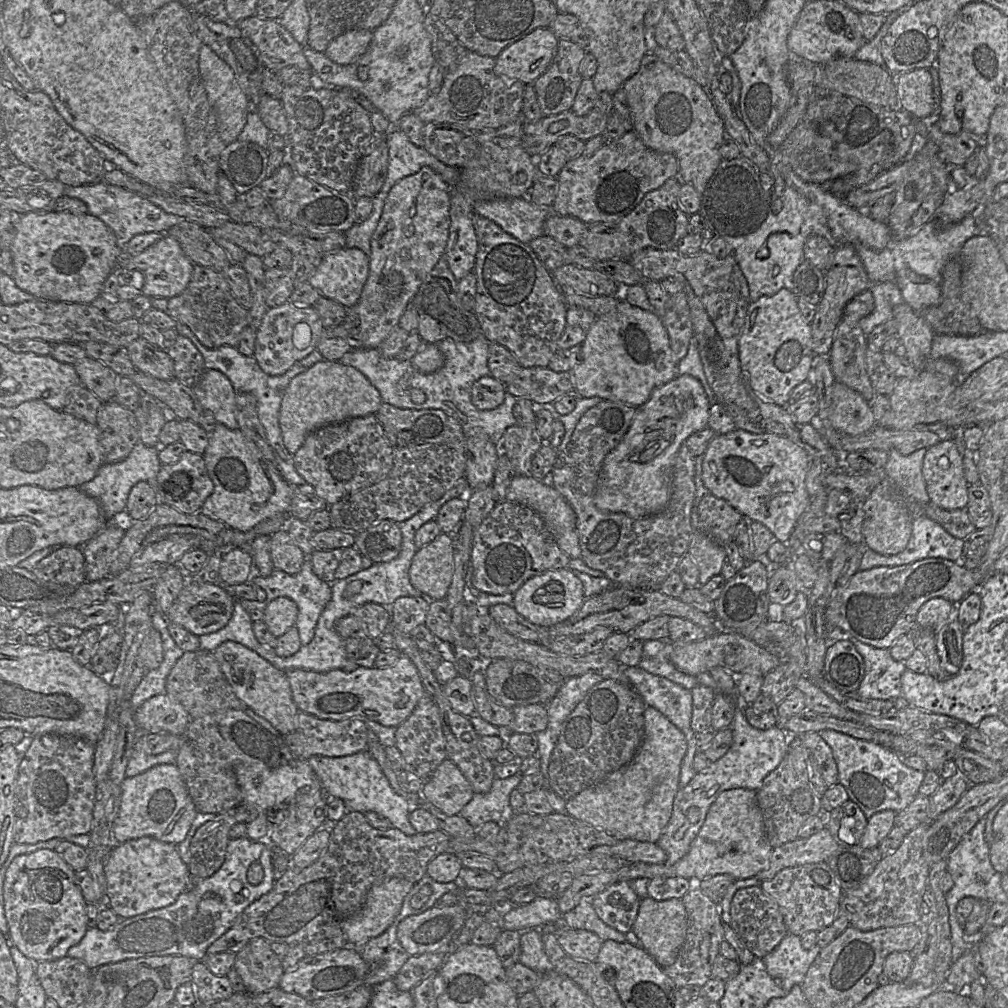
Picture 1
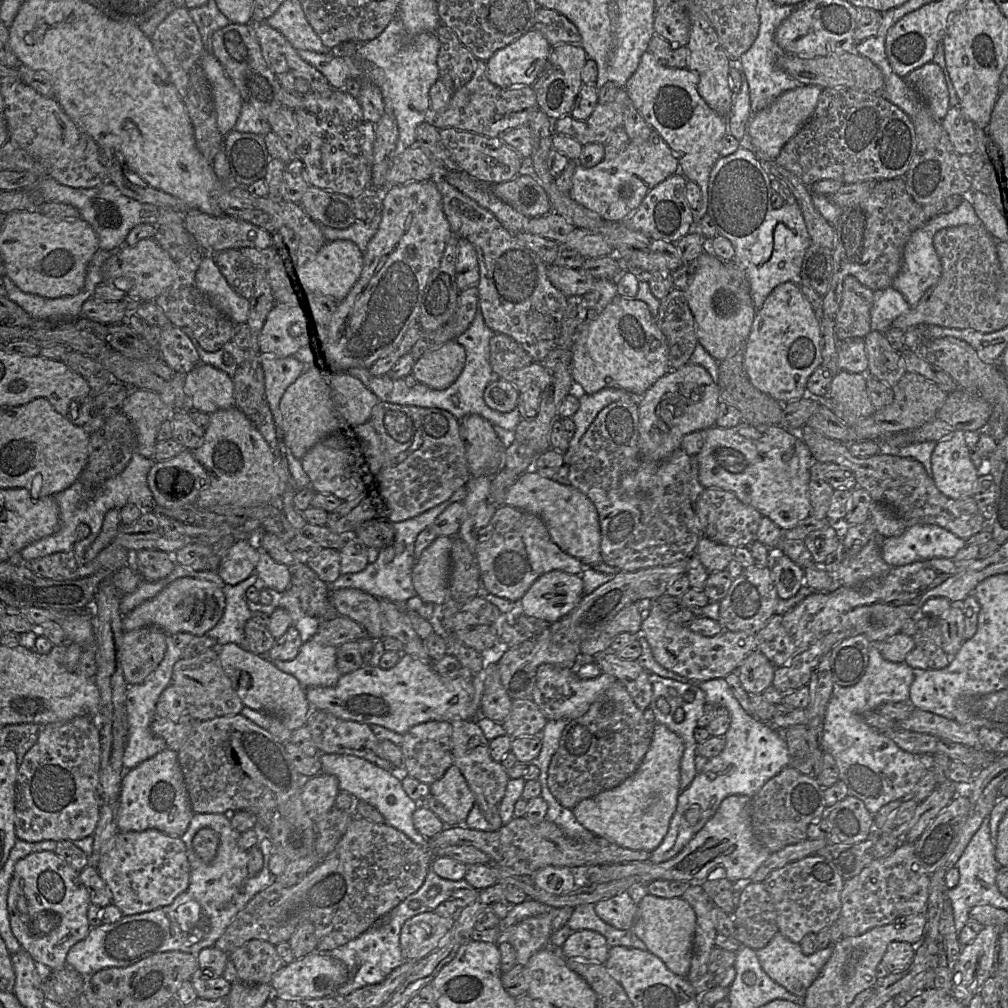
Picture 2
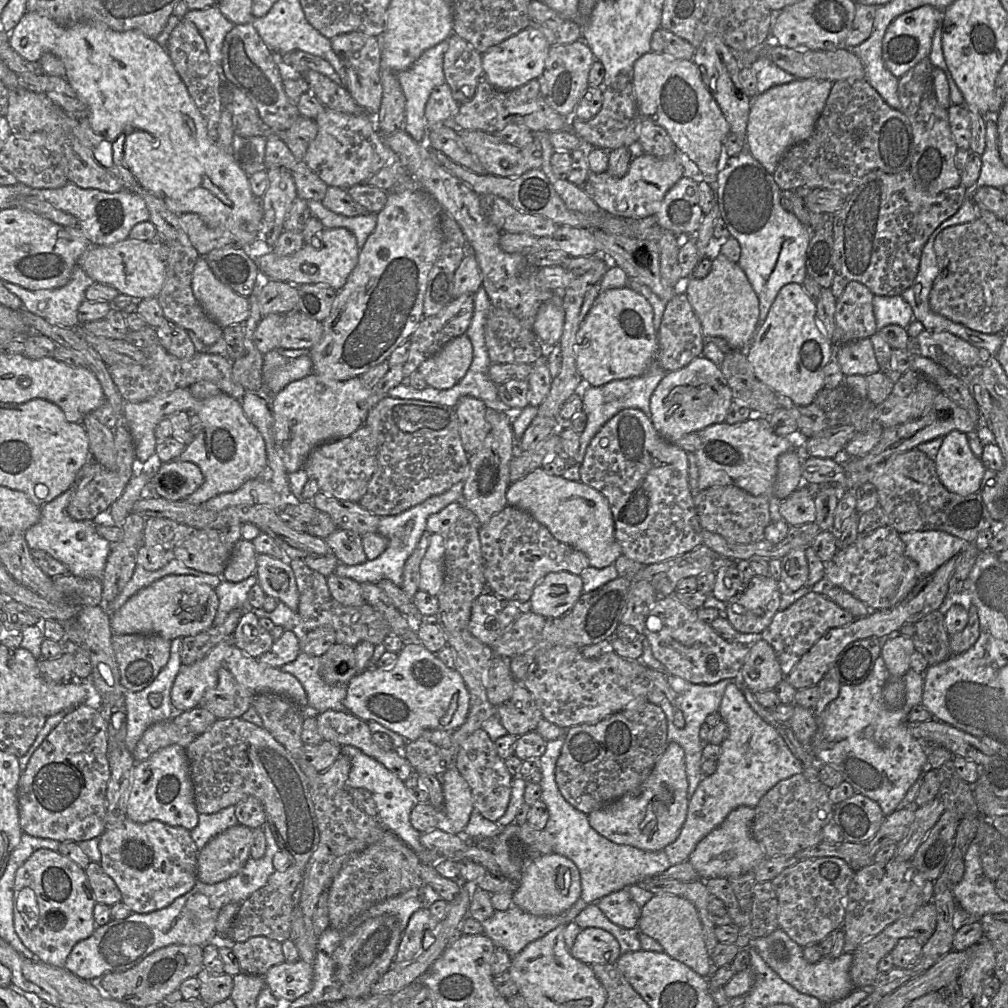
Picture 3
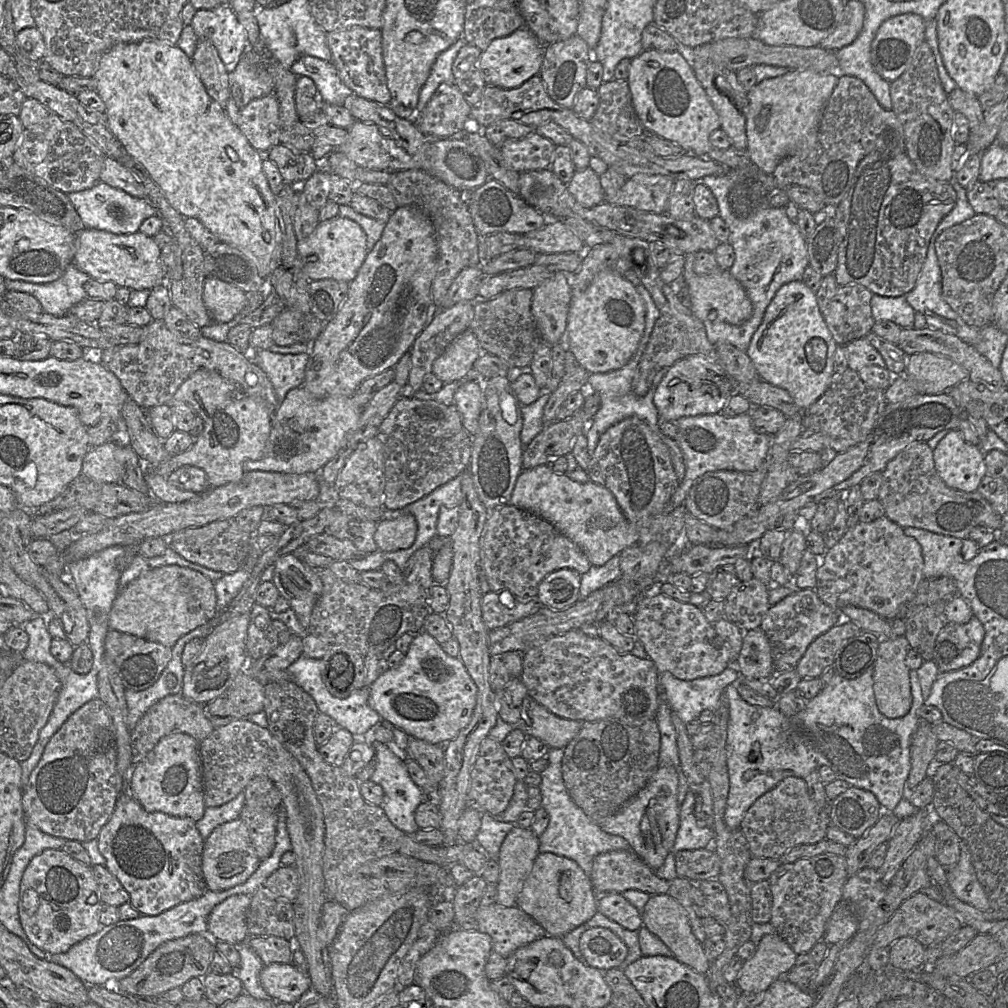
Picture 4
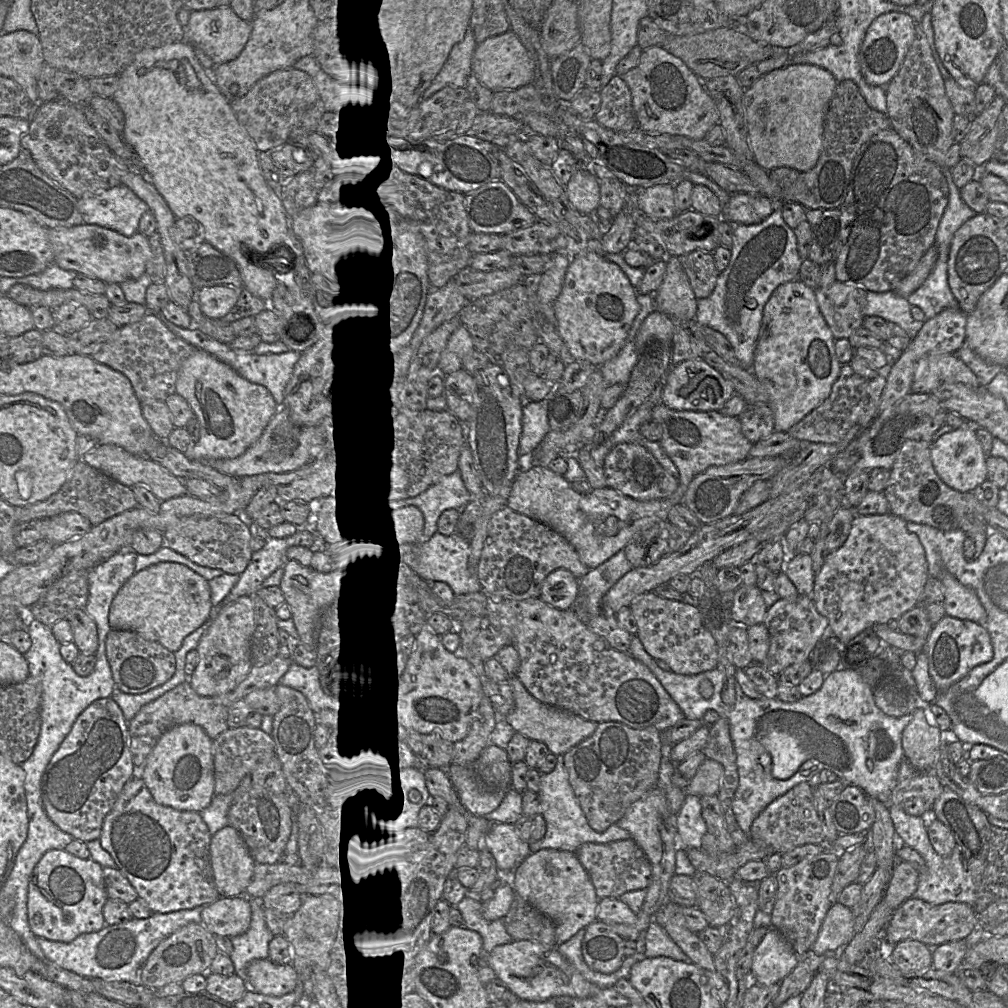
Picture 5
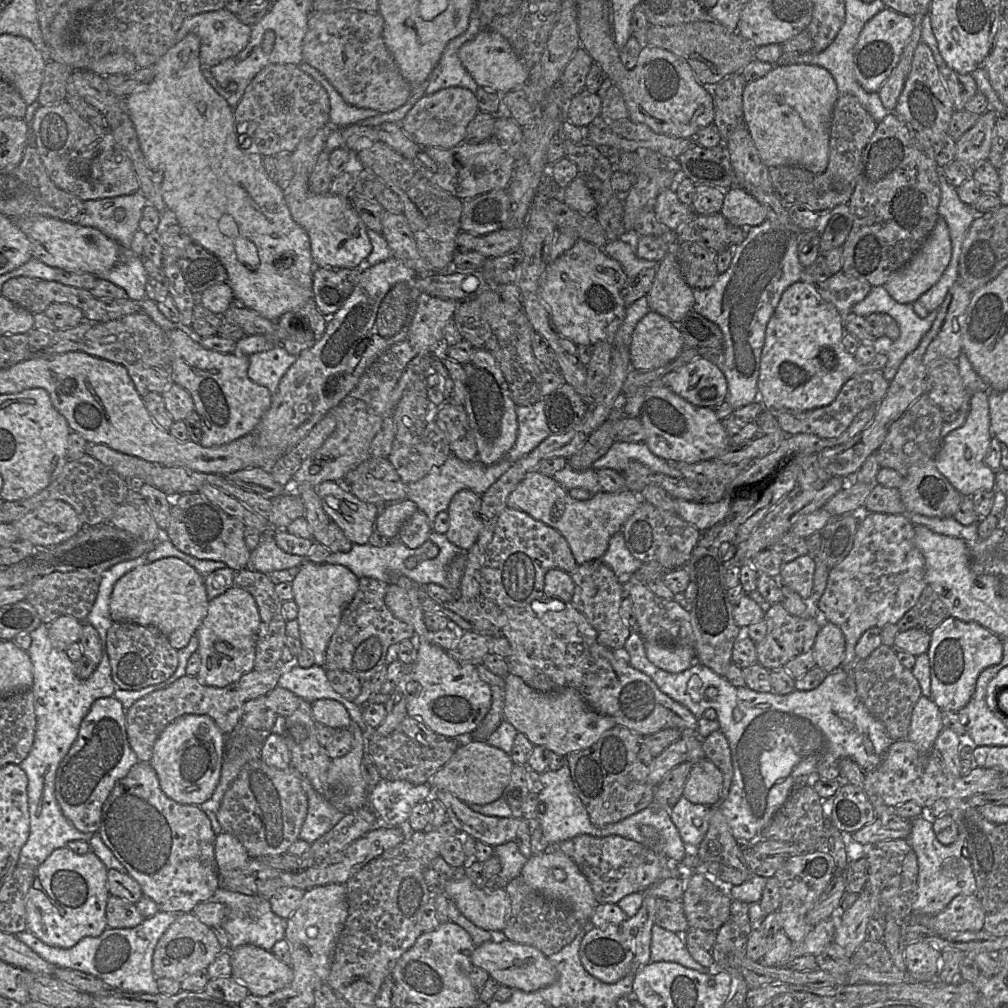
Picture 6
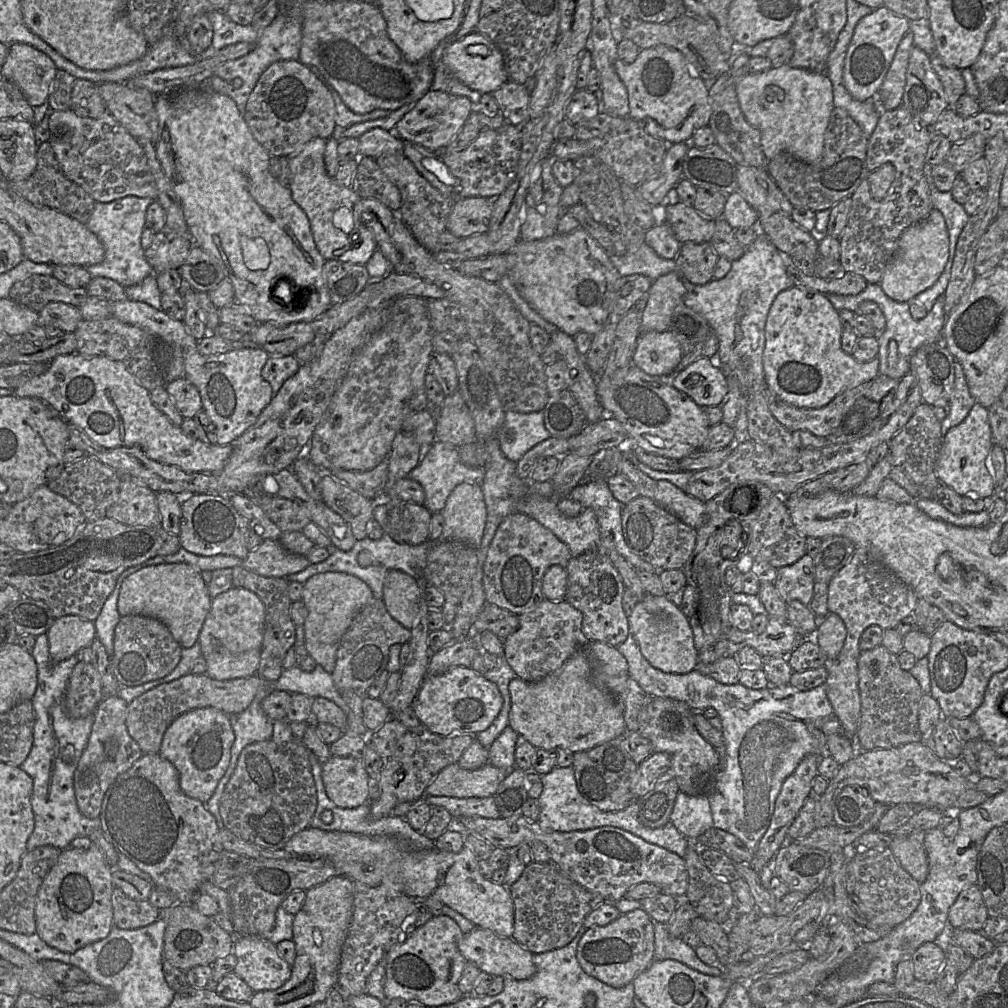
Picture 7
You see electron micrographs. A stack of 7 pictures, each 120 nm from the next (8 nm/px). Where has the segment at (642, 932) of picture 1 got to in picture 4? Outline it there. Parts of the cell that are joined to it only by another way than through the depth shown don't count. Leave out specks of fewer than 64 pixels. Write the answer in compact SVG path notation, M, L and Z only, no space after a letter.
M667 894L652 895L641 912L643 926L661 939L679 962L691 967L699 974L707 975L711 967L703 943L693 934L688 914L683 906Z

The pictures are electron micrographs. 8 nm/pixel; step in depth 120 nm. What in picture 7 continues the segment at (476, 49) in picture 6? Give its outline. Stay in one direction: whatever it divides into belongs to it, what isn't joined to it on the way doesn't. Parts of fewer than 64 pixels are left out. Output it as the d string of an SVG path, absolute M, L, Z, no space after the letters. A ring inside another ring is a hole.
M477 30L447 47L442 62L459 81L481 94L492 93L509 80L500 50ZM480 43L488 47L488 55L467 53L469 45Z

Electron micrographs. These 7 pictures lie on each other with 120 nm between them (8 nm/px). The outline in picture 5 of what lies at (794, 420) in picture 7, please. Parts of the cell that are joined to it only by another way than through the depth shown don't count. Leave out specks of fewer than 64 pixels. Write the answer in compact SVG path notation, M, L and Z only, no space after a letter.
M842 365L839 377L832 386L829 397L807 414L787 432L798 440L834 444L840 442L855 425L868 427L878 415L881 396L887 378L878 374L869 379L858 375L851 365Z

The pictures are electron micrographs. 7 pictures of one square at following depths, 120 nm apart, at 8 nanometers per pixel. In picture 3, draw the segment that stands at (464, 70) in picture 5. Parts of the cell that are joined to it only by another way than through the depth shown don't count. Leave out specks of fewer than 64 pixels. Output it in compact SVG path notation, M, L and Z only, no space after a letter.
M449 40L425 50L397 78L406 99L404 130L417 142L425 142L427 122L425 107L431 91L445 82L443 57L449 47Z

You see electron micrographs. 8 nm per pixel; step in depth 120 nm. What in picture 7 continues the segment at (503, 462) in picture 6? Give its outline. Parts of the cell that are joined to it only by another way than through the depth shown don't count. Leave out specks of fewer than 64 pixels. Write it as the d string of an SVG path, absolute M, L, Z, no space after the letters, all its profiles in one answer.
M436 440L409 476L419 482L424 489L425 501L423 505L430 512L436 513L442 511L451 492L457 485L463 482L481 485L485 477L485 469L465 465L461 461L457 447L449 442Z

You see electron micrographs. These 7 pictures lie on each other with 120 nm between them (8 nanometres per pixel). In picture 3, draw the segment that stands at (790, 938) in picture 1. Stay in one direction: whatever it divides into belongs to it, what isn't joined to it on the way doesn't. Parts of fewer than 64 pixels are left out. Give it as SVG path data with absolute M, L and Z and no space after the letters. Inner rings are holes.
M777 928L768 936L751 939L750 945L783 981L796 989L799 993L817 998L824 1005L841 1000L854 990L850 978L852 953L843 952L836 958L825 956L818 962L809 963L803 956L803 948L791 940L780 928ZM776 942L781 942L786 947L786 959L777 959L771 953L771 946Z

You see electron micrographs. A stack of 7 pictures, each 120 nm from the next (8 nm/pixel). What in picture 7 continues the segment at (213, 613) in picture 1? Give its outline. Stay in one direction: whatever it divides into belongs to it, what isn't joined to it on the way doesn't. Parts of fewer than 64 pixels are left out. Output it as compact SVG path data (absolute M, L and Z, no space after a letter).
M165 563L147 566L129 575L121 585L117 610L120 616L143 615L161 621L182 648L190 648L198 641L211 599L207 584L193 566Z

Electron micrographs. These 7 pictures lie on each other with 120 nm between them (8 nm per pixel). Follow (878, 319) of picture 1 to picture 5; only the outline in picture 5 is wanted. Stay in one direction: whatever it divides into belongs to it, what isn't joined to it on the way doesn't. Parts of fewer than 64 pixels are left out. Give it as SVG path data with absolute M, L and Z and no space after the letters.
M869 291L863 309L864 316L879 316L901 326L913 339L924 325L924 321L915 320L911 314L912 305L908 299L896 291Z

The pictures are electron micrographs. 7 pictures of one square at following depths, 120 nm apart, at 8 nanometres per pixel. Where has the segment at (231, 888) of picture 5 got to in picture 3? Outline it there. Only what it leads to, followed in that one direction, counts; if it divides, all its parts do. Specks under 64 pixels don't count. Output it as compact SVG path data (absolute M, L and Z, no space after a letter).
M240 824L212 837L198 851L197 880L214 884L237 874L250 858L252 841L252 830Z

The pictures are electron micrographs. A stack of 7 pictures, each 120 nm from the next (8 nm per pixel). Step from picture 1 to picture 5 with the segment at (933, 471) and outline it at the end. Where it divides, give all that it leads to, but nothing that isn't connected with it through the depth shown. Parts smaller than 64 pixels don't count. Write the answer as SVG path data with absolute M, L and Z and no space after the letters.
M969 422L942 435L931 445L931 461L935 472L946 485L959 492L972 492L987 480L986 457L977 438L976 427Z

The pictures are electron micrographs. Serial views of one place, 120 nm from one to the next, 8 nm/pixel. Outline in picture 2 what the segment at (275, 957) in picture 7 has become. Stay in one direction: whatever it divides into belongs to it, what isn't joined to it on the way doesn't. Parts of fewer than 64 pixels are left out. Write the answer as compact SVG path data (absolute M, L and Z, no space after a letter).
M313 952L301 959L285 964L270 982L275 997L282 999L313 999L334 995L346 980L345 967L326 954Z

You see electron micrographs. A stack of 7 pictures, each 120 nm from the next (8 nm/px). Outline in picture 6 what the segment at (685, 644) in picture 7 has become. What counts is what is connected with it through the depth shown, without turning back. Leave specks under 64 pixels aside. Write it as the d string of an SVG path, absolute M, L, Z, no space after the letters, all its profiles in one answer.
M645 643L645 650L651 663L670 673L680 673L696 661L695 649L691 646L669 647Z

